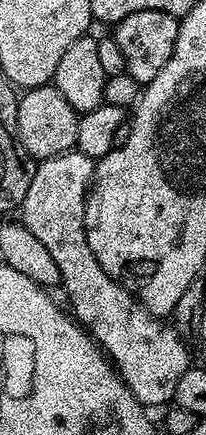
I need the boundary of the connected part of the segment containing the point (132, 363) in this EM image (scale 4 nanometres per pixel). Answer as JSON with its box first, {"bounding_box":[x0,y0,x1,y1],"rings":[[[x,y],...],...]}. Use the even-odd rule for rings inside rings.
{"bounding_box":[18,149,190,409],"rings":[[[75,149],[63,151],[61,155],[49,159],[39,160],[35,164],[30,189],[26,189],[26,197],[18,209],[18,215],[24,227],[30,229],[30,233],[34,233],[38,241],[42,241],[50,257],[54,257],[54,261],[58,264],[62,291],[68,294],[67,306],[76,322],[100,344],[101,351],[108,356],[112,366],[116,368],[120,378],[128,386],[130,393],[134,393],[139,403],[148,409],[160,406],[163,408],[175,400],[178,377],[182,377],[182,373],[186,373],[190,365],[189,344],[179,335],[171,322],[151,315],[133,292],[127,291],[117,279],[109,277],[106,269],[98,265],[98,257],[90,253],[84,228],[84,205],[88,202],[88,189],[92,186],[92,176],[95,173],[96,160],[86,157]]]}

